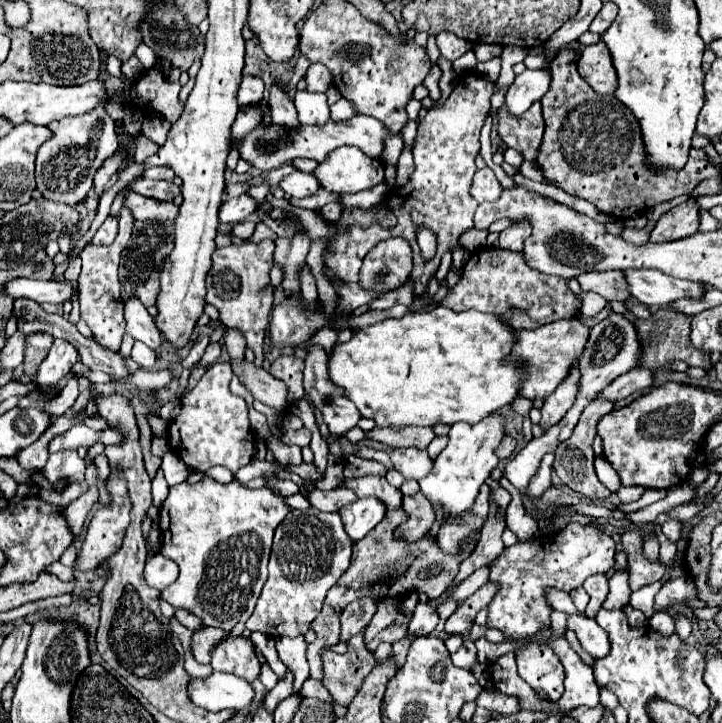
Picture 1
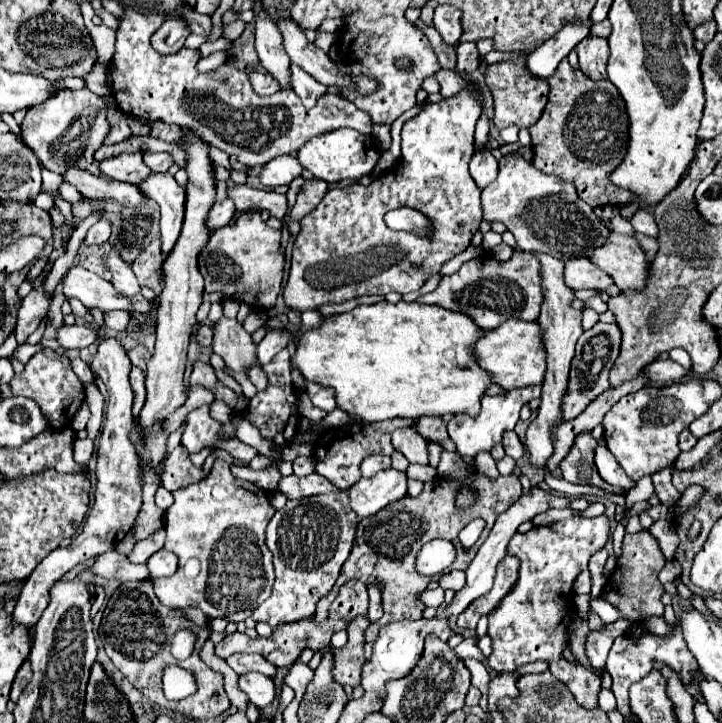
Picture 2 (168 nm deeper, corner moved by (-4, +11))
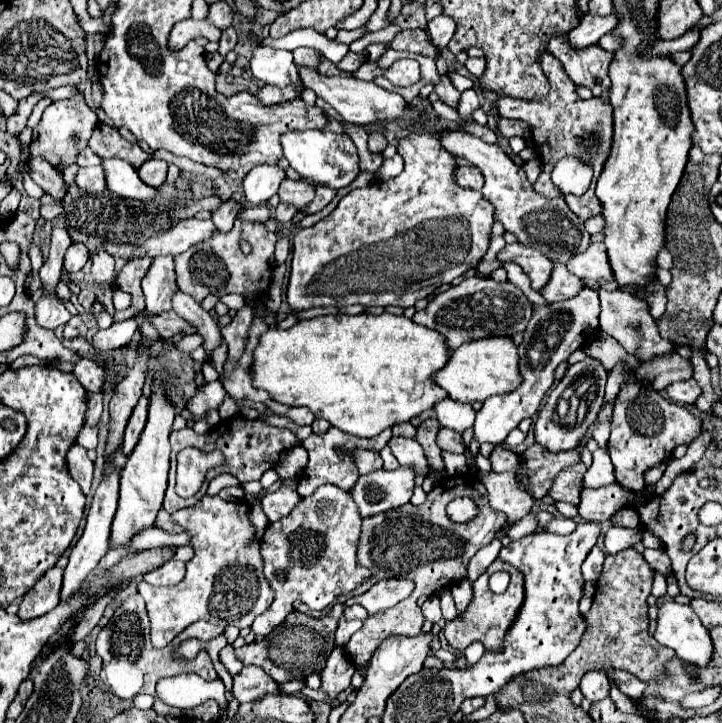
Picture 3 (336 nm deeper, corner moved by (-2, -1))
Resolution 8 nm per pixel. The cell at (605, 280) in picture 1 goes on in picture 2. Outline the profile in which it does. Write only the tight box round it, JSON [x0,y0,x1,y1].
[565,258,613,290]

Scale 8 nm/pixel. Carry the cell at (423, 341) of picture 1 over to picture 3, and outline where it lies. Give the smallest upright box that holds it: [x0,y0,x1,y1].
[251,314,449,438]

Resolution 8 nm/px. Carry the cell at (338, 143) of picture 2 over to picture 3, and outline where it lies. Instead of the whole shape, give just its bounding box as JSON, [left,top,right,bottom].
[281,130,359,188]

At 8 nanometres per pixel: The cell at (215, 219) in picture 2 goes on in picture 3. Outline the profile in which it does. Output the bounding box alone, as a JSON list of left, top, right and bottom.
[133,218,215,258]

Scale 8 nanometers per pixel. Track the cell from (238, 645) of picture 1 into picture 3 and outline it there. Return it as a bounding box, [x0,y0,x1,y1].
[233,666,279,702]

